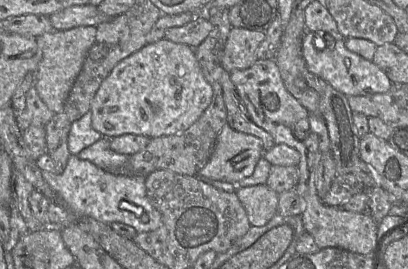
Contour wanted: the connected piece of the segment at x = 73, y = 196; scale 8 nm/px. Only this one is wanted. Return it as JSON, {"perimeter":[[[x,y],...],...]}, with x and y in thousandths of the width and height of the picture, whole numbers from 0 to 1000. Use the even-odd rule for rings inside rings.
{"perimeter":[[[176,572],[150,647],[105,632],[103,654],[135,710],[150,758],[181,807],[181,822],[218,807],[267,836],[277,825],[301,829],[326,844],[338,866],[380,859],[395,840],[395,792],[360,736],[358,654],[294,651],[287,639],[267,639],[216,595],[201,595],[189,576]],[[297,747],[314,747],[348,770],[353,799],[338,810],[328,788],[297,777],[292,762]]]}

